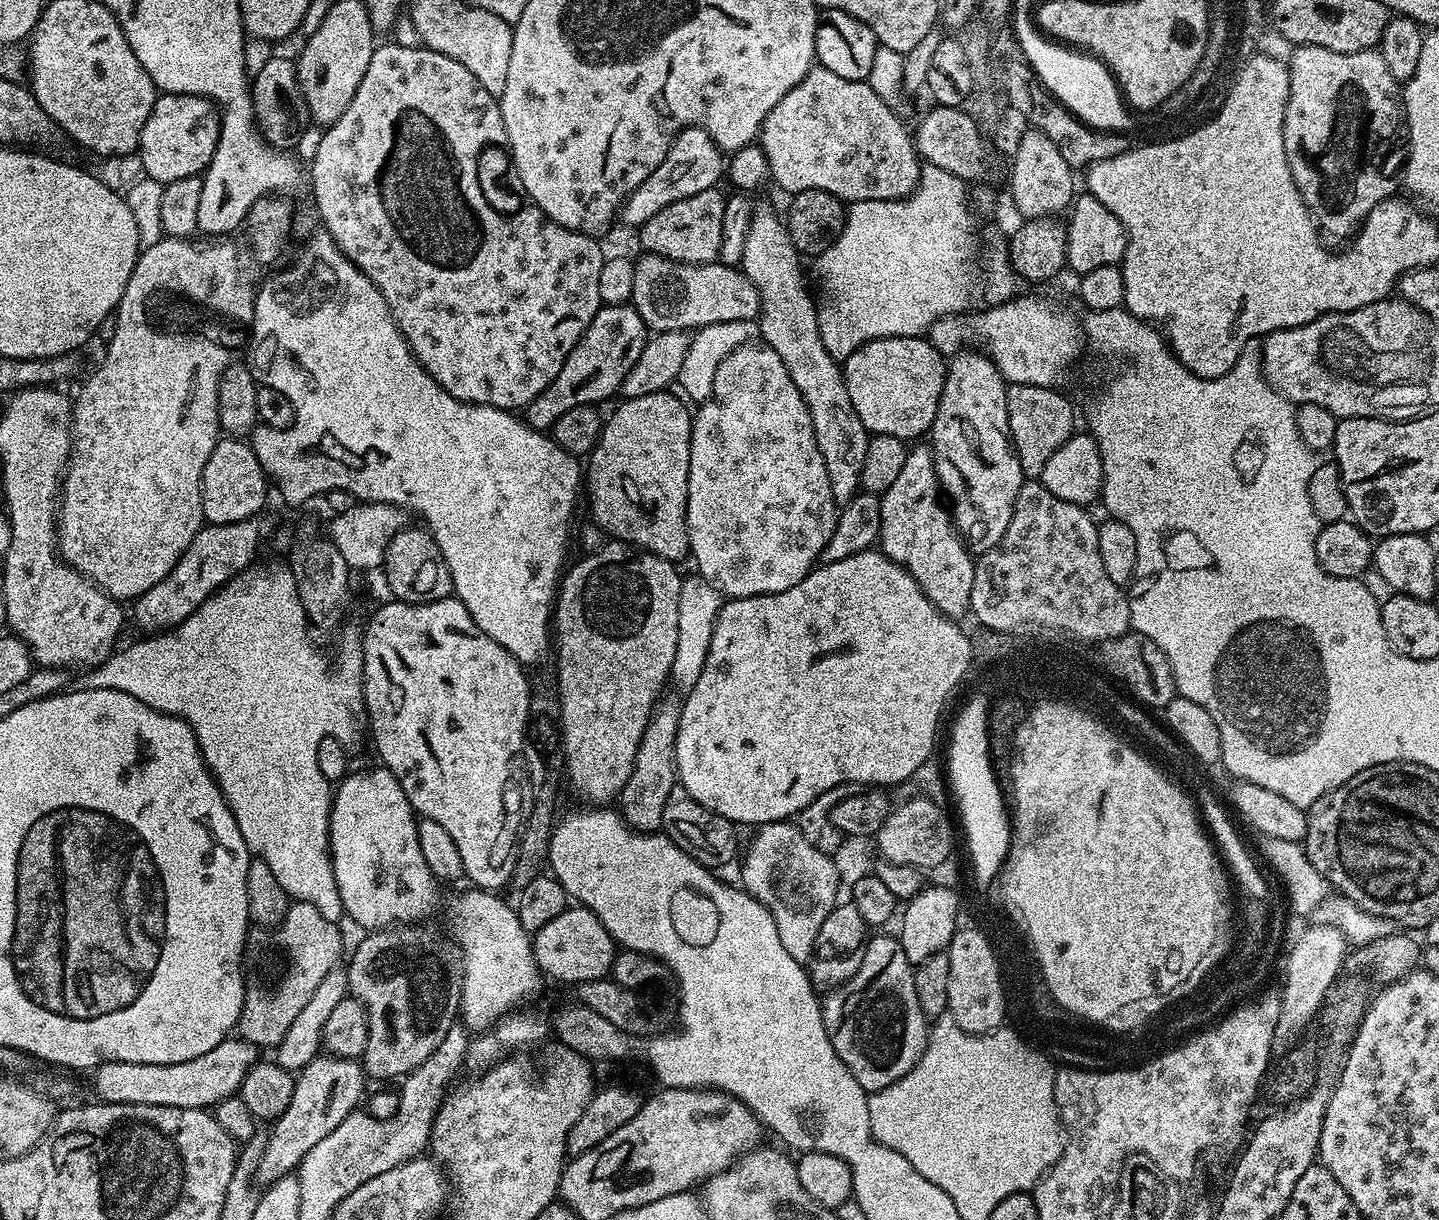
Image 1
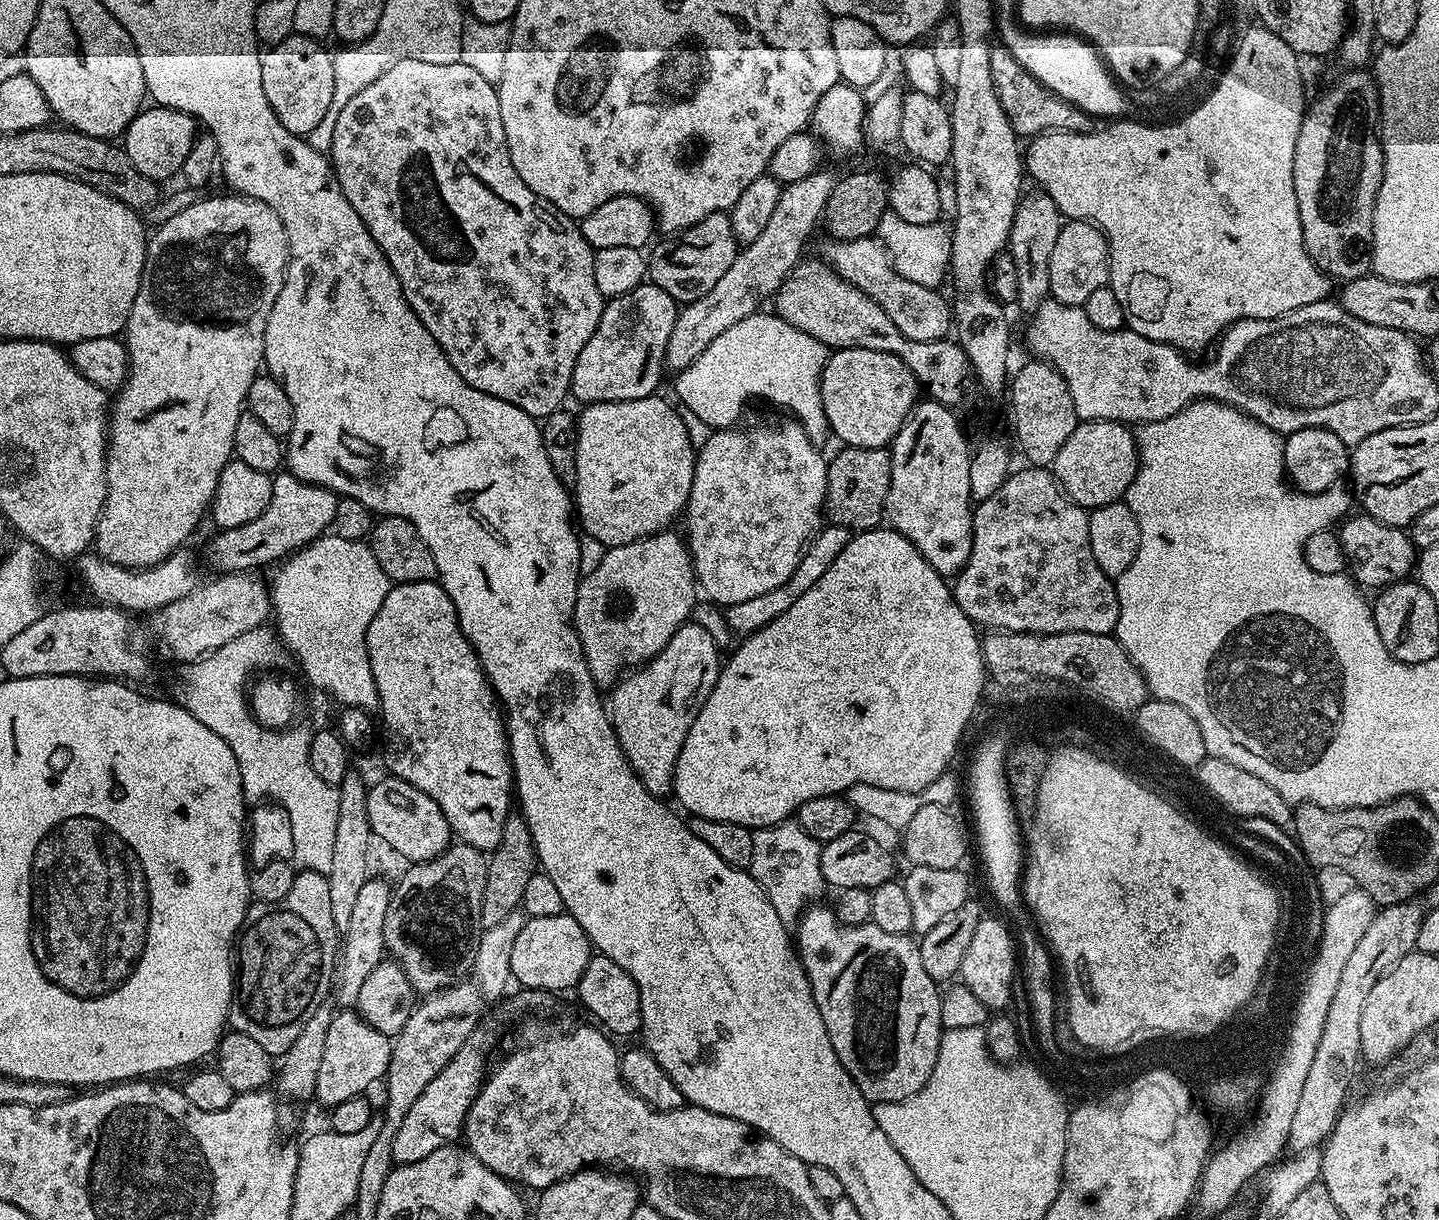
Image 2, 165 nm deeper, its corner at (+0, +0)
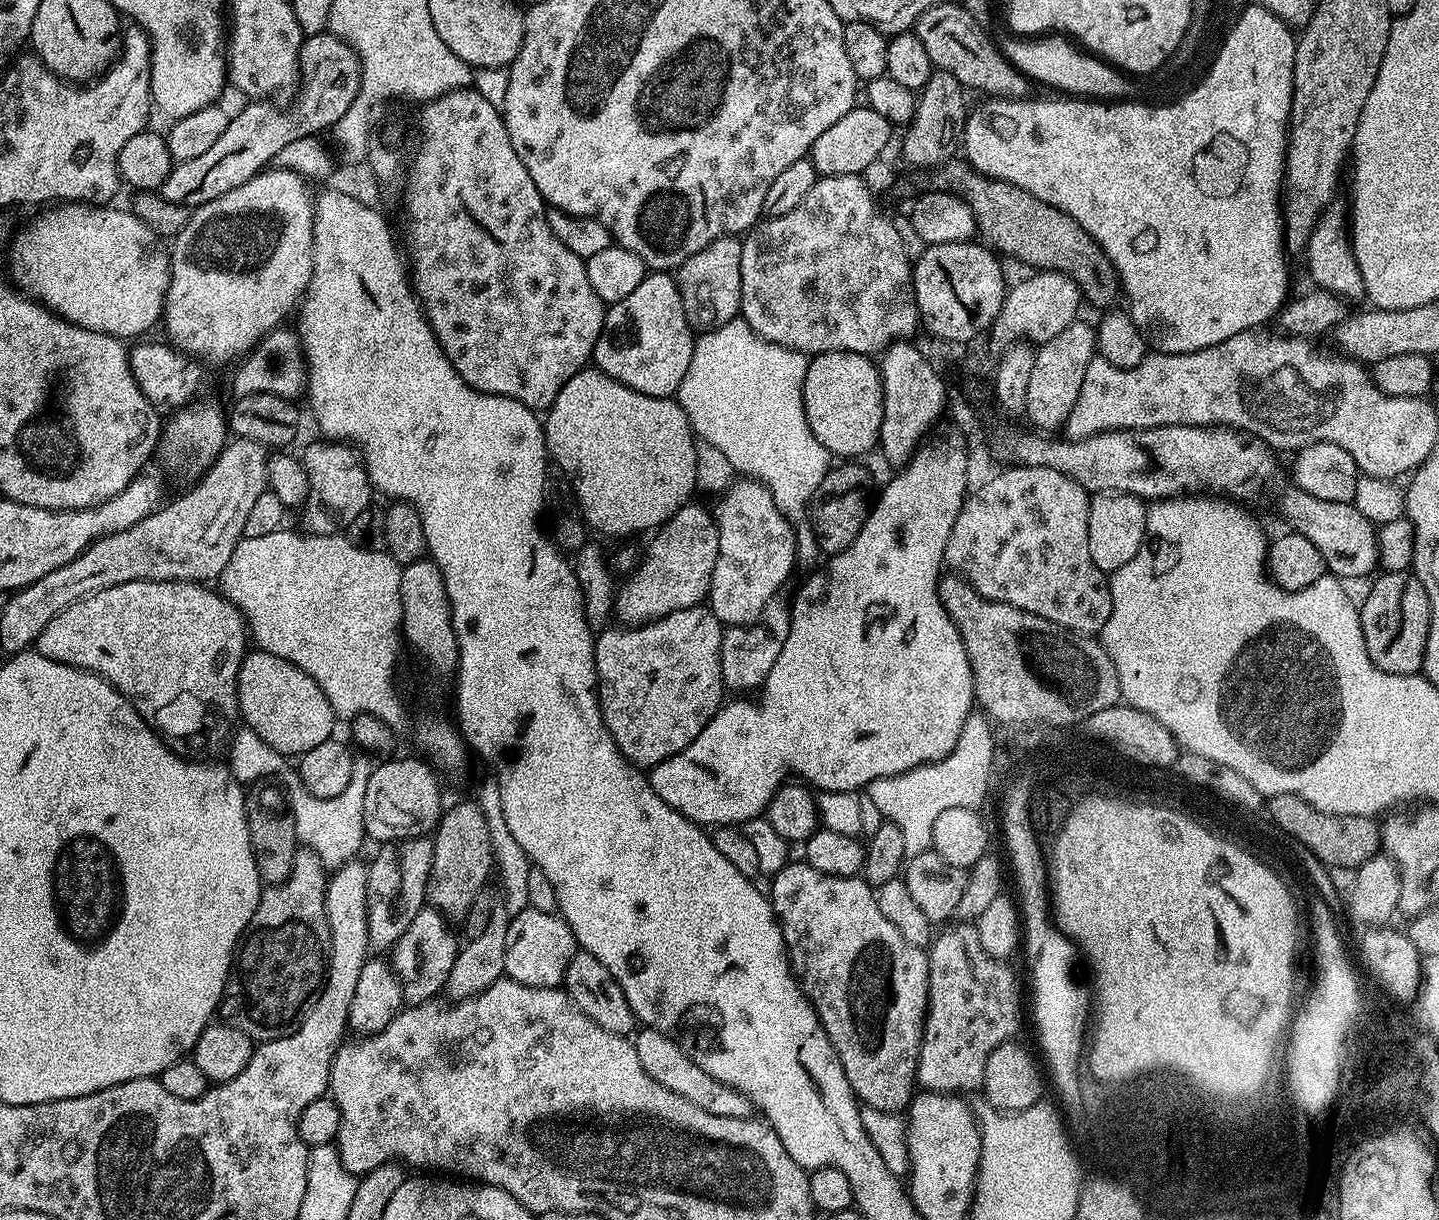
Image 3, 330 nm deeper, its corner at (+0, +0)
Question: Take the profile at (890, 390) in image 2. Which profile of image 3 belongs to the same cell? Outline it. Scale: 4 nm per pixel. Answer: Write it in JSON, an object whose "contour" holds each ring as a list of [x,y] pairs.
{"contour":[[[857,352],[813,355],[804,379],[804,409],[814,438],[818,438],[833,457],[860,458],[863,452],[875,449],[880,438],[884,391],[879,367]]]}

